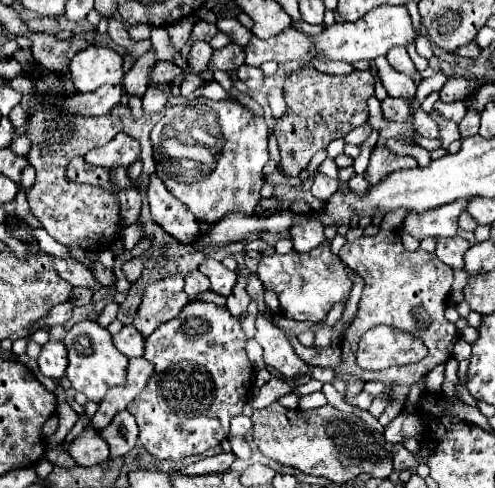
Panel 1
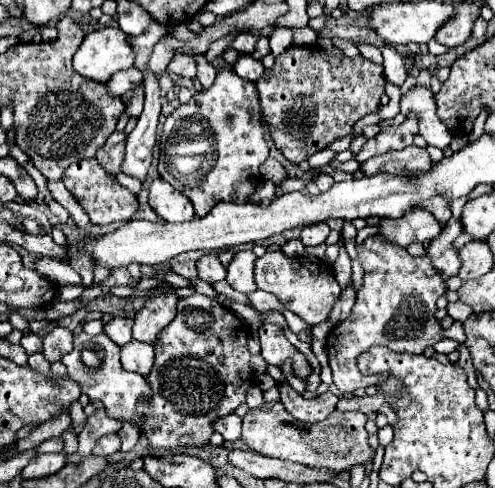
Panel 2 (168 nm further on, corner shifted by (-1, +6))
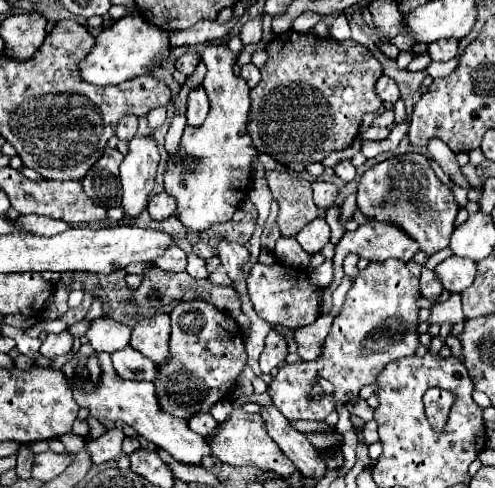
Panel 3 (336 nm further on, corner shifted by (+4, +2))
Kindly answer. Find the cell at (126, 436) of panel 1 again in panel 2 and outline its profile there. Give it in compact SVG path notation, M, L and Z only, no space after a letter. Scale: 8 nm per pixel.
M123 422L121 430L119 430L117 434L119 434L119 438L121 438L121 450L123 450L123 452L129 452L129 450L137 444L141 430L139 430L135 424L131 424L131 422Z

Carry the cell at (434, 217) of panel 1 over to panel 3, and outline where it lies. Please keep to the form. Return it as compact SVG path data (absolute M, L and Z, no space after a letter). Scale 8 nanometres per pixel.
M368 220L368 222L362 224L356 232L346 232L346 234L342 236L340 244L335 247L335 254L332 259L334 277L331 284L327 287L331 292L338 288L344 277L342 258L344 258L346 254L350 254L350 252L352 252L352 254L358 254L360 258L364 258L364 260L368 260L368 262L384 262L384 260L388 260L388 258L398 258L398 260L402 260L402 262L408 262L408 260L412 260L412 256L418 252L418 244L416 244L410 236L406 236L400 228L396 228L396 226L392 226L392 224L386 224L386 222L376 222L376 220Z

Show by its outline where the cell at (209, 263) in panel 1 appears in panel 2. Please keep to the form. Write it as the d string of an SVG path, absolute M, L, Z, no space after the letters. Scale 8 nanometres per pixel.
M217 254L203 256L197 262L197 272L199 272L199 278L205 280L205 282L209 282L209 284L215 284L219 280L225 280L225 276L227 276L227 268L219 262Z

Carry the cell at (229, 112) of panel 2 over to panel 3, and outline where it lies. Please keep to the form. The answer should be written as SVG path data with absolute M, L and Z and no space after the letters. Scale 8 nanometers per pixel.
M208 44L204 48L202 62L206 64L208 72L202 86L210 98L210 112L200 128L186 126L180 144L180 160L170 162L164 176L166 192L176 200L178 220L184 228L194 232L202 232L212 224L232 220L232 214L242 206L248 194L250 162L258 158L258 152L254 150L246 132L250 88L240 76L234 76L232 68L236 60L238 54L228 46Z

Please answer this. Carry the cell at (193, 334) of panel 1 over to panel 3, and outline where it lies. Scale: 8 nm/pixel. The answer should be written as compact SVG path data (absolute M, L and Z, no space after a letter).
M204 300L180 302L172 310L170 320L170 360L158 368L154 386L164 412L168 410L172 416L190 420L190 416L200 410L210 412L210 408L232 390L238 374L246 366L244 332L234 318Z

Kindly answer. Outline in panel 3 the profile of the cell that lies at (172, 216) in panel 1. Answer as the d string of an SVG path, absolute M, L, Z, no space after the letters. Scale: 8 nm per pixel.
M166 192L150 196L150 200L148 200L148 212L150 212L150 216L154 220L166 220L166 218L170 218L170 216L176 214L176 202Z

